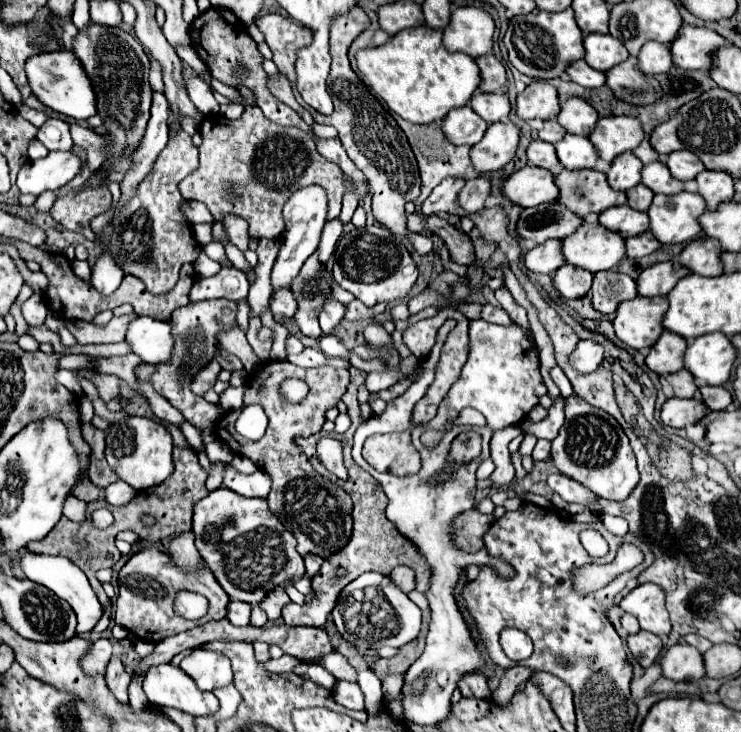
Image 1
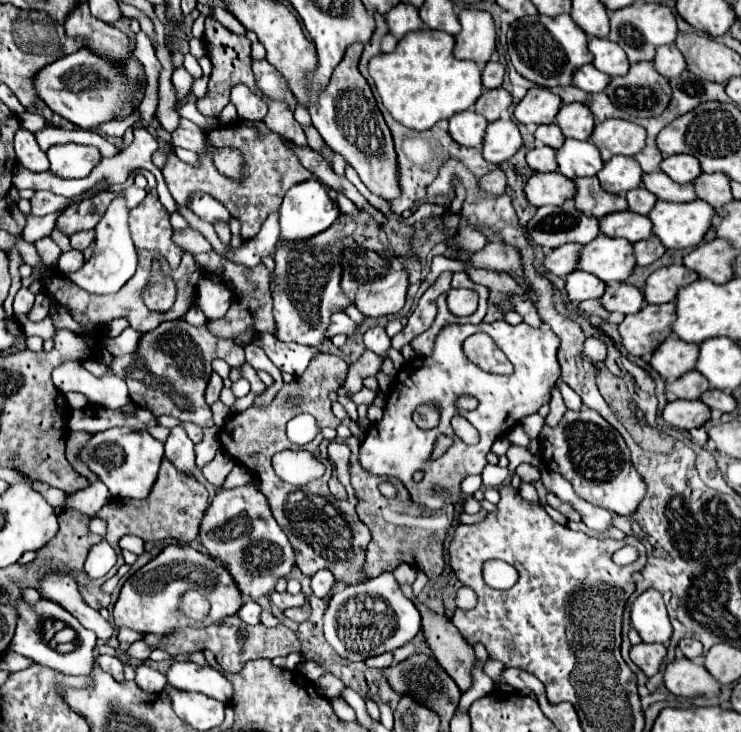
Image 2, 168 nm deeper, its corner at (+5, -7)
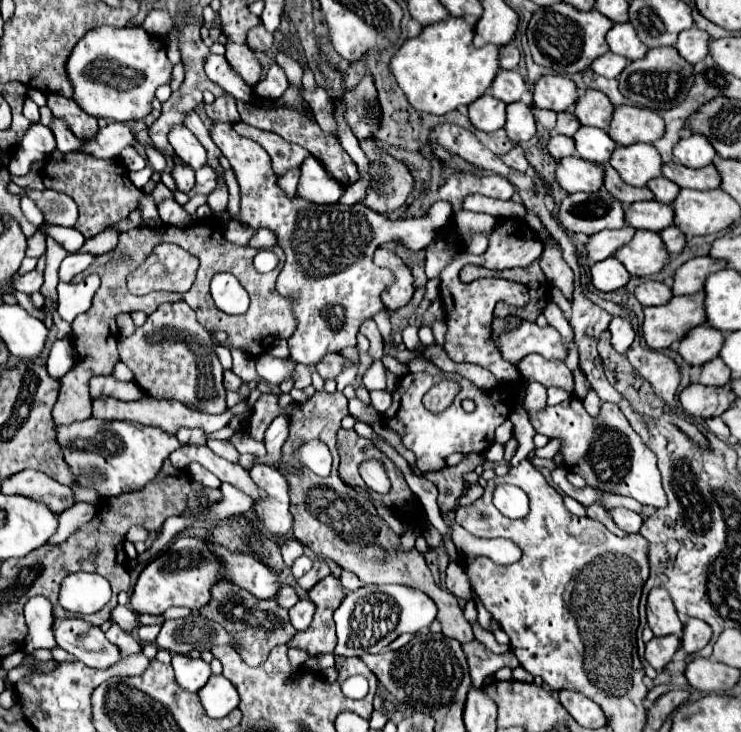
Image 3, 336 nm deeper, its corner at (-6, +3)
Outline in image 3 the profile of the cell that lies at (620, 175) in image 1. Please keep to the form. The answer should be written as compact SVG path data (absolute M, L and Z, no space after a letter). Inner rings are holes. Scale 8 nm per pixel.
M647 143L617 147L609 163L621 175L621 179L633 187L645 187L649 179L659 177L663 165L657 149Z

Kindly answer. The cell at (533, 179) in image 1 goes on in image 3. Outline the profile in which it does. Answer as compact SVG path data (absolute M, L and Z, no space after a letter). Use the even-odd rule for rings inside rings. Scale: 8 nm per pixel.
M565 157L557 163L555 179L567 193L595 193L603 185L603 169L577 157Z

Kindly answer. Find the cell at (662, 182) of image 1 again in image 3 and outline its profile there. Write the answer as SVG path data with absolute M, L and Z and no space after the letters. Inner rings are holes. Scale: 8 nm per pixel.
M667 163L663 165L663 177L677 183L679 187L697 189L697 191L715 189L721 185L713 165L707 165L703 169L687 169L685 165L679 165L679 163Z

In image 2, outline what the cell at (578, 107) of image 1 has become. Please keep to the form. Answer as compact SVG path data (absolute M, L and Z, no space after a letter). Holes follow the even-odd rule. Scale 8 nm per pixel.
M584 103L562 105L556 115L556 123L566 137L580 141L586 141L594 131L594 115Z

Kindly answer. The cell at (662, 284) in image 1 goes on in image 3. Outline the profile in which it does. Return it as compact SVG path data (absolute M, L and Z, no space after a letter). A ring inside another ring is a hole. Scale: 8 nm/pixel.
M695 257L677 267L673 275L671 291L673 295L693 295L703 289L703 281L707 275L719 271L725 267L725 261L713 259L713 257Z

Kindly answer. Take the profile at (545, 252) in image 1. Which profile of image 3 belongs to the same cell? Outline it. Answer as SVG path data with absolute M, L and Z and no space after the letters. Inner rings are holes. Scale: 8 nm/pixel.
M623 227L615 231L601 231L589 237L587 241L587 257L591 263L603 261L615 253L615 249L623 247L627 241L631 241L635 229L633 227Z

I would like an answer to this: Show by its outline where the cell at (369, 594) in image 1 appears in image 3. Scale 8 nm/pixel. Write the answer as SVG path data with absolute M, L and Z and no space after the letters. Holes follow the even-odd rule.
M363 585L361 589L347 593L335 611L339 639L335 655L361 657L367 651L379 653L399 635L419 633L427 629L435 621L435 617L437 617L435 603L423 591L405 585Z

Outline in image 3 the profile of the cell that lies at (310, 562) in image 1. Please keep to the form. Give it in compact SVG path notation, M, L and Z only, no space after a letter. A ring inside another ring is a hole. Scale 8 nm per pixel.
M341 571L341 577L339 577L339 581L341 581L341 585L347 589L347 591L353 591L353 589L357 589L357 587L361 587L361 581L351 573L351 571Z

